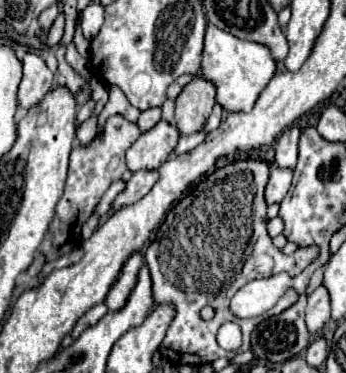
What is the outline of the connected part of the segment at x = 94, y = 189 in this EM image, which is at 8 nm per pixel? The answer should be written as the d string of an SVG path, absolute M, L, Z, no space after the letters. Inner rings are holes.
M113 115L107 119L103 131L99 135L95 135L89 145L75 145L73 147L71 157L69 157L69 173L67 173L67 181L65 181L65 193L55 207L55 217L49 225L49 235L45 237L45 243L49 243L51 249L47 249L45 243L39 249L47 261L55 261L57 257L73 251L73 247L81 243L83 223L95 211L99 199L109 189L109 185L113 181L121 179L123 171L127 169L125 167L125 151L139 135L141 135L141 131L139 131L137 123L131 123L131 121L123 119L121 115Z

